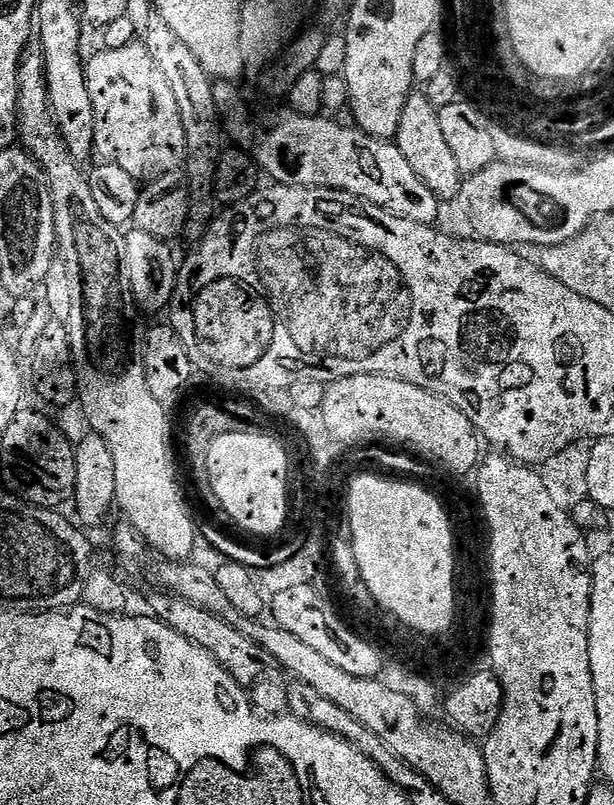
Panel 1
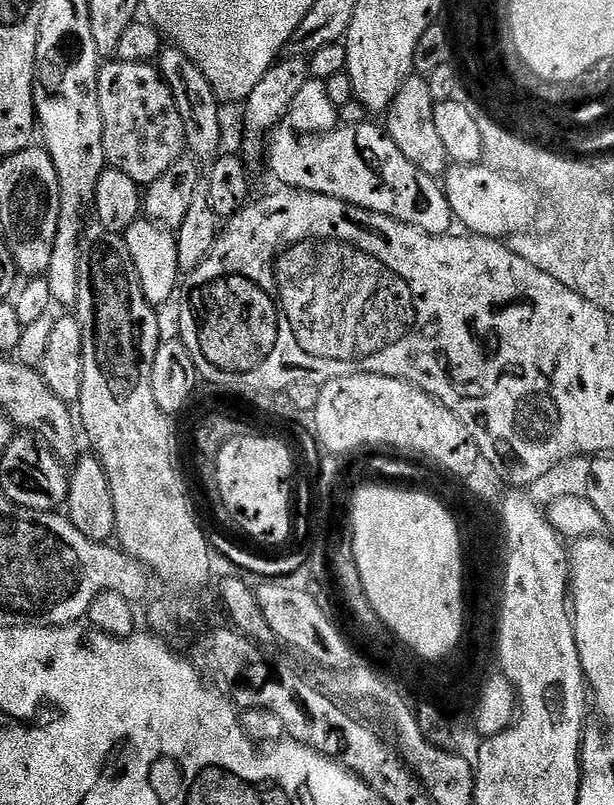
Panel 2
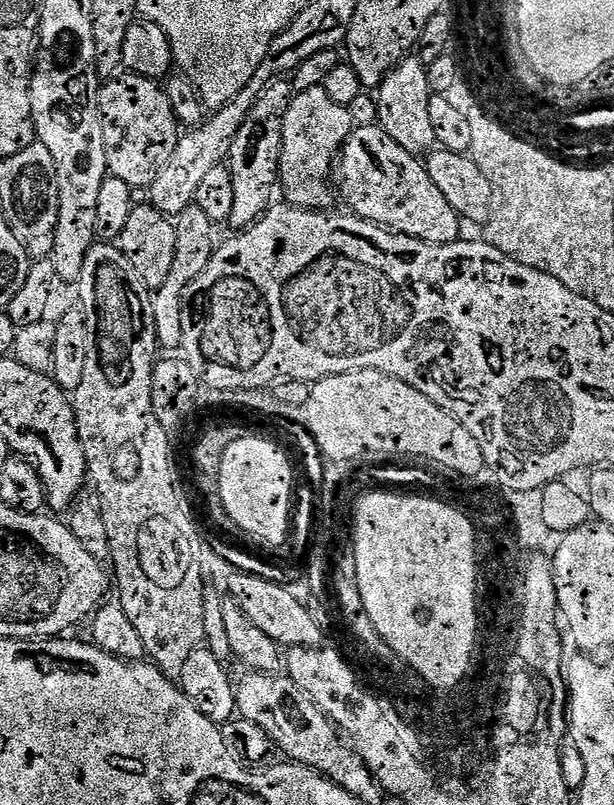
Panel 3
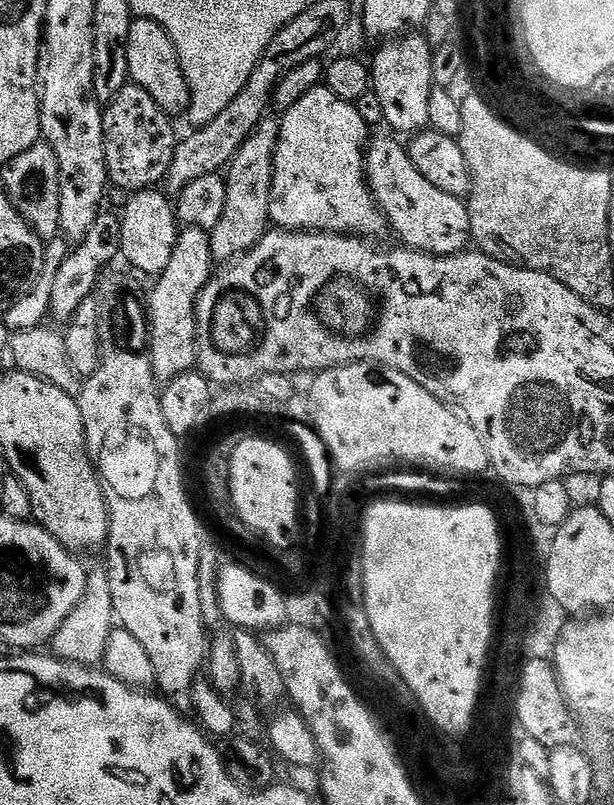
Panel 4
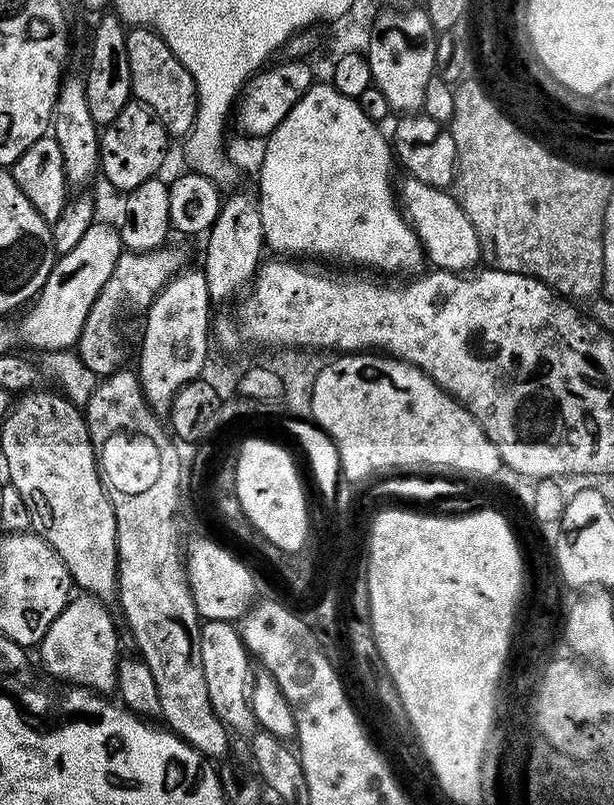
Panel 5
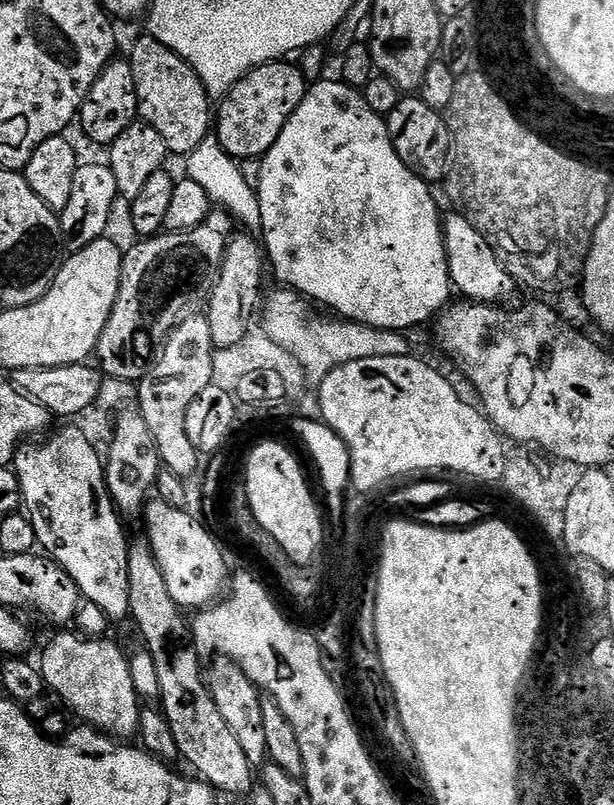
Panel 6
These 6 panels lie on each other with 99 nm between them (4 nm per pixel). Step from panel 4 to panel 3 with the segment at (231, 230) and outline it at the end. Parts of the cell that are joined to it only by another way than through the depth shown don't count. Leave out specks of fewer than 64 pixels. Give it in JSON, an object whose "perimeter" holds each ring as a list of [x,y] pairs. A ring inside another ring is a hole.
{"perimeter":[[[285,79],[273,81],[259,95],[242,129],[234,138],[230,154],[226,161],[233,179],[233,209],[228,219],[229,227],[233,231],[243,231],[252,227],[273,203],[274,190],[277,191],[280,174],[282,127],[290,102],[294,95],[293,85]]]}

